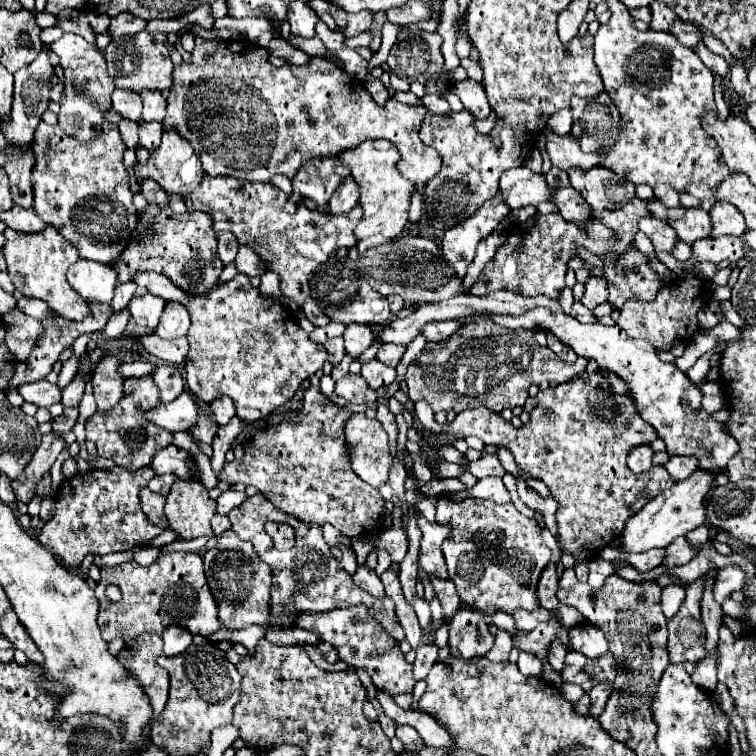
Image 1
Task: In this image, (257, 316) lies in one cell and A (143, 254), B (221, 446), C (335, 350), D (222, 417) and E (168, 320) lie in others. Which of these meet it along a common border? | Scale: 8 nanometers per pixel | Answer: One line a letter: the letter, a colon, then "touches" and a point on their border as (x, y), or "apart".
A: touches (174, 284)
B: touches (241, 418)
C: touches (325, 351)
D: touches (227, 397)
E: touches (187, 311)

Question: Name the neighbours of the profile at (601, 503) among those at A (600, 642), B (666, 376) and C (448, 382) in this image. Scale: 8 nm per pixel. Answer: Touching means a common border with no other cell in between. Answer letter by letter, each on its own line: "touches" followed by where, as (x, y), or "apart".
A: apart
B: touches (636, 409)
C: touches (479, 407)

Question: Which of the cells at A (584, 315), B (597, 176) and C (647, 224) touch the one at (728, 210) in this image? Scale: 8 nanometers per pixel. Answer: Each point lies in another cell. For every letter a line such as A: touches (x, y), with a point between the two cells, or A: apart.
A: apart
B: apart
C: apart

